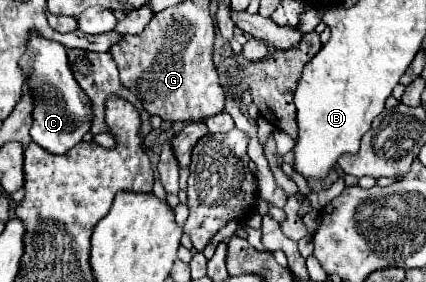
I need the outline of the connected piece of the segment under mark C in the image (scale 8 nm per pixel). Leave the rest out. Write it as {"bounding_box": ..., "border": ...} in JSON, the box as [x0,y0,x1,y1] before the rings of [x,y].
{"bounding_box":[19,33,93,153],"border":[[[31,33],[27,39],[27,53],[23,53],[19,65],[23,73],[27,73],[27,87],[35,101],[31,123],[33,141],[51,153],[67,153],[83,139],[93,121],[91,99],[83,93],[69,69],[67,49],[61,43],[39,37],[39,33]]]}

